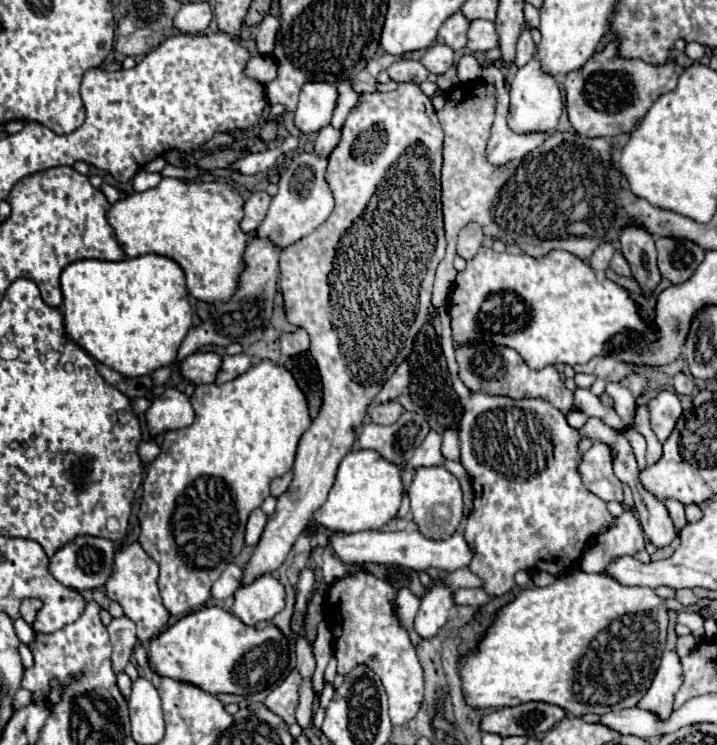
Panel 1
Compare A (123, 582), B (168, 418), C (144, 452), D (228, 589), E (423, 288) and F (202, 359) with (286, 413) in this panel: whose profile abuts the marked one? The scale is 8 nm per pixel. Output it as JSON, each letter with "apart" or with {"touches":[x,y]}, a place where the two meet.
{"A":{"touches":[158,576]},"B":{"touches":[185,426]},"C":{"touches":[157,456]},"D":{"touches":[217,578]},"E":{"touches":[298,443]},"F":{"touches":[205,383]}}

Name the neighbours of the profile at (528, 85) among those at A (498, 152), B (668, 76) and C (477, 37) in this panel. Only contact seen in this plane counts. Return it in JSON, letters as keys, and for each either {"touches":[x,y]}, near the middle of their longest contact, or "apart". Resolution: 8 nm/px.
{"A":{"touches":[507,122]},"B":{"touches":[563,96]},"C":"apart"}

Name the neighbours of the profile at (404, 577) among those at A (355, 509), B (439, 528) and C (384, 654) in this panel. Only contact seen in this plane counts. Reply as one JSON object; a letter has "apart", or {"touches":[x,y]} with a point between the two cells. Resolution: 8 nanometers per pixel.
{"A":"apart","B":"apart","C":{"touches":[390,584]}}

